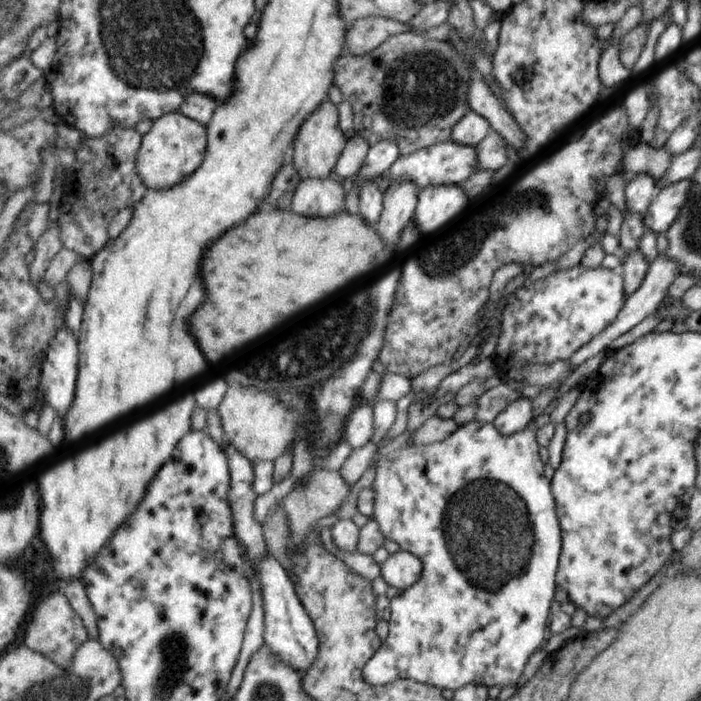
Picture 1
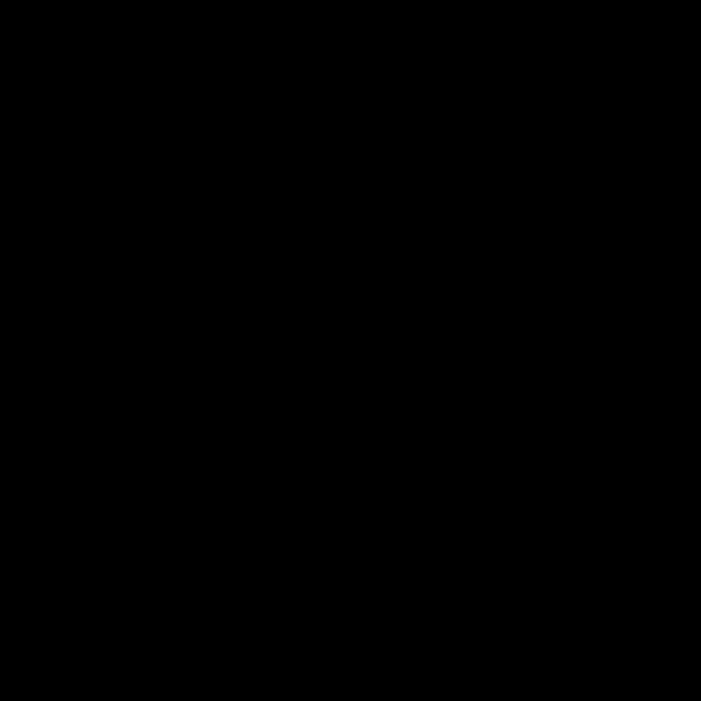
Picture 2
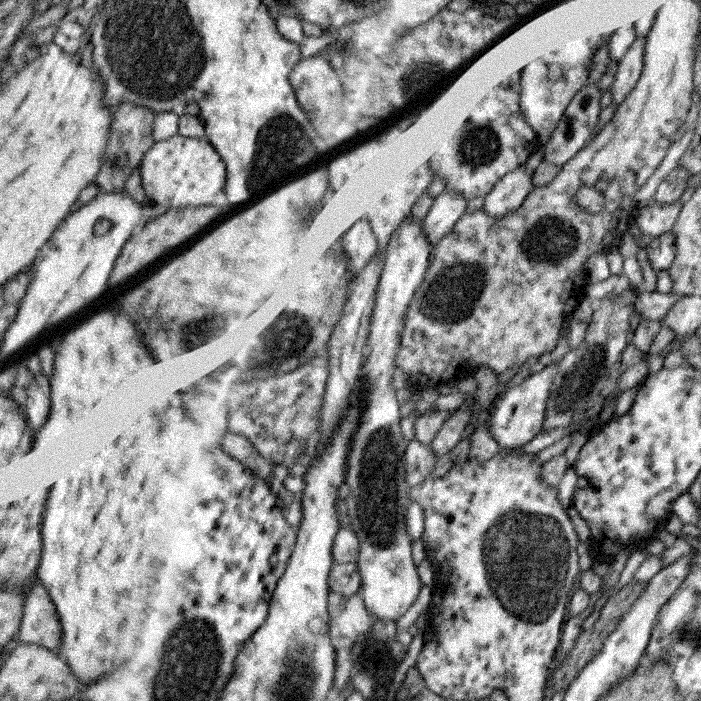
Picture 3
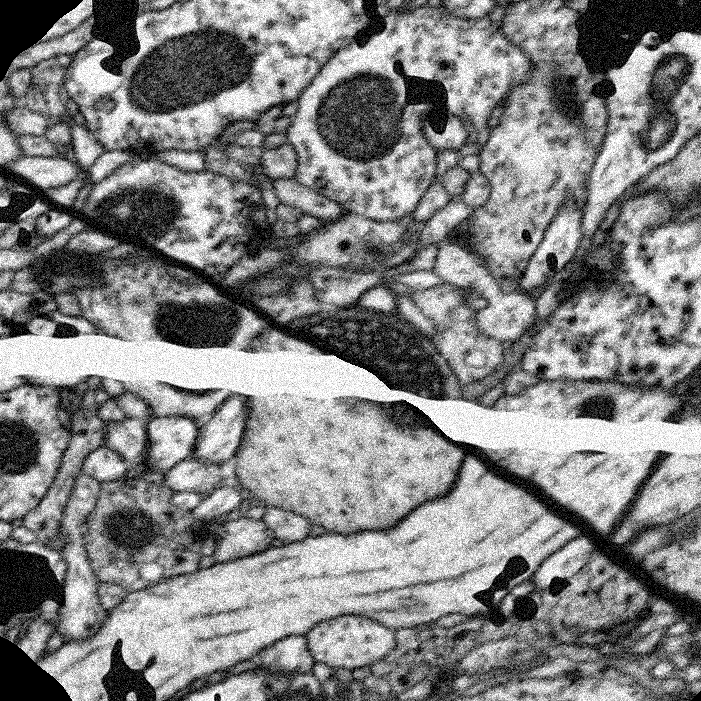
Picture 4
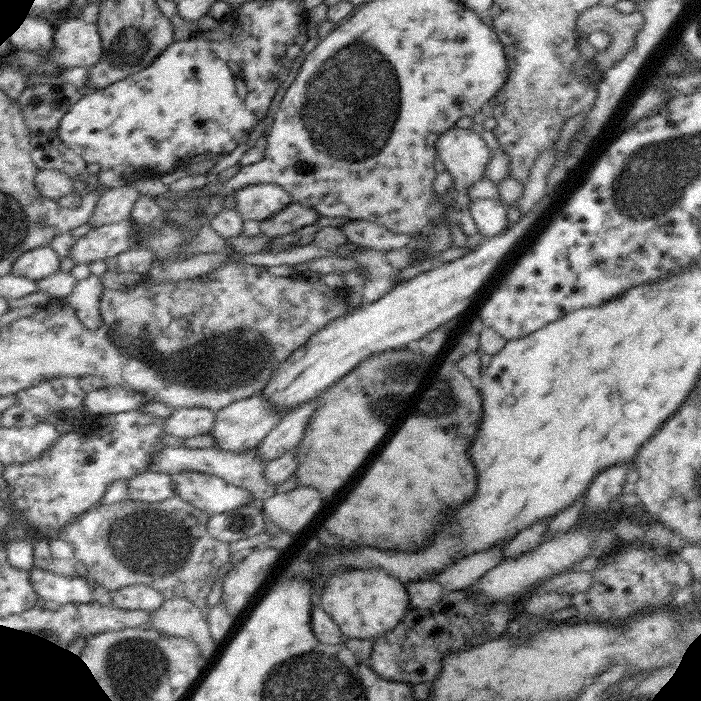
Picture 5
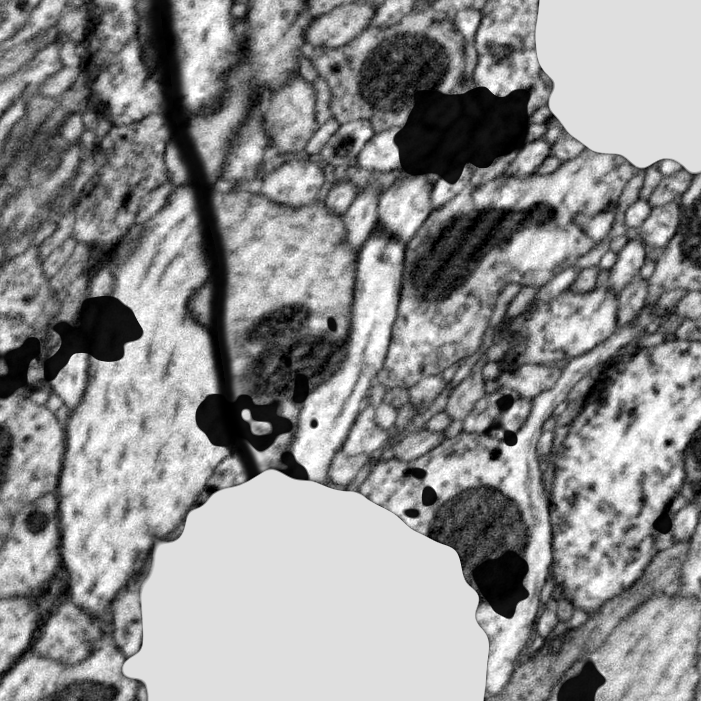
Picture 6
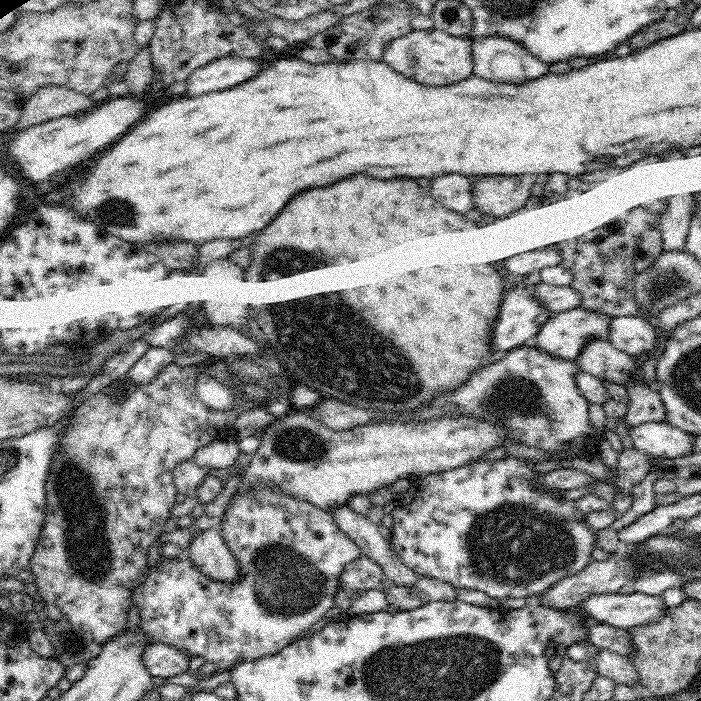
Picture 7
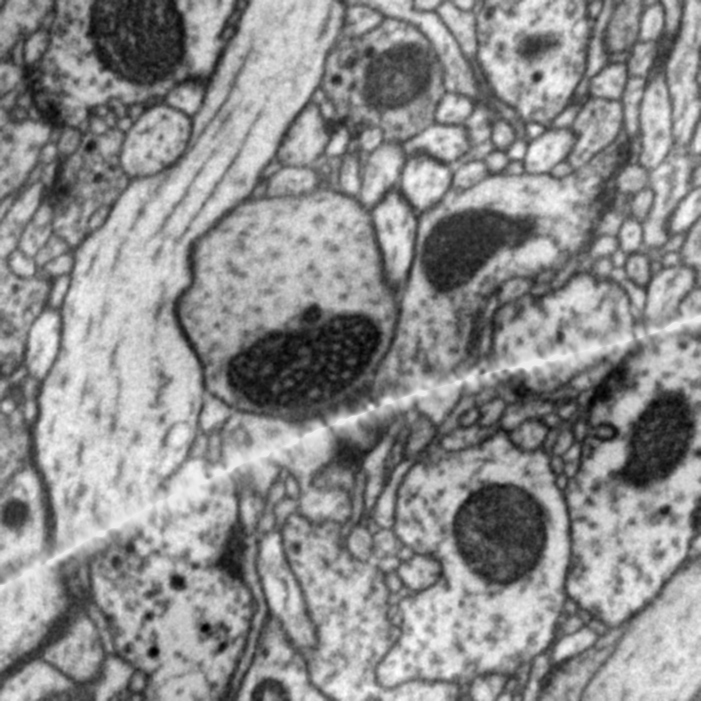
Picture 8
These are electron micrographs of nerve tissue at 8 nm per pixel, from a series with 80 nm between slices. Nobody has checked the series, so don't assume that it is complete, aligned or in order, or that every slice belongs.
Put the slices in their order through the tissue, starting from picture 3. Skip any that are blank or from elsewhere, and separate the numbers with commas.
3, 5, 6, 1, 8, 4, 7

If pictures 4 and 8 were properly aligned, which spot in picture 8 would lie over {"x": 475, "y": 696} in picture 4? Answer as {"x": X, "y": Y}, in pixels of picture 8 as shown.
{"x": 22, "y": 182}

